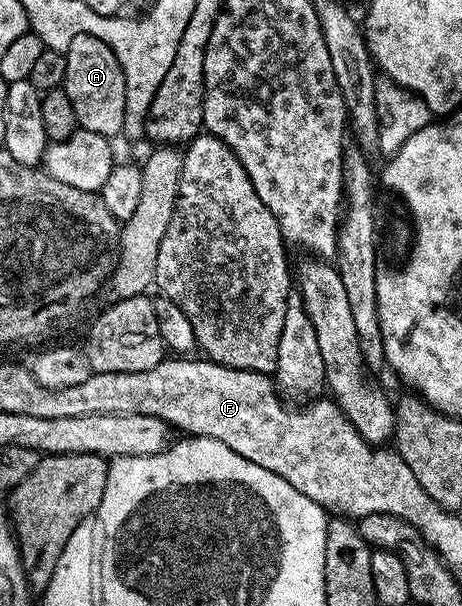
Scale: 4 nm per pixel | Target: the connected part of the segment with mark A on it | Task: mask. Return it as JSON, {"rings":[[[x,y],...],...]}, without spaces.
{"rings":[[[79,35],[75,36],[71,47],[65,52],[65,60],[67,77],[64,91],[74,109],[76,126],[103,136],[120,136],[125,129],[127,89],[123,69],[115,53],[99,37]]]}

